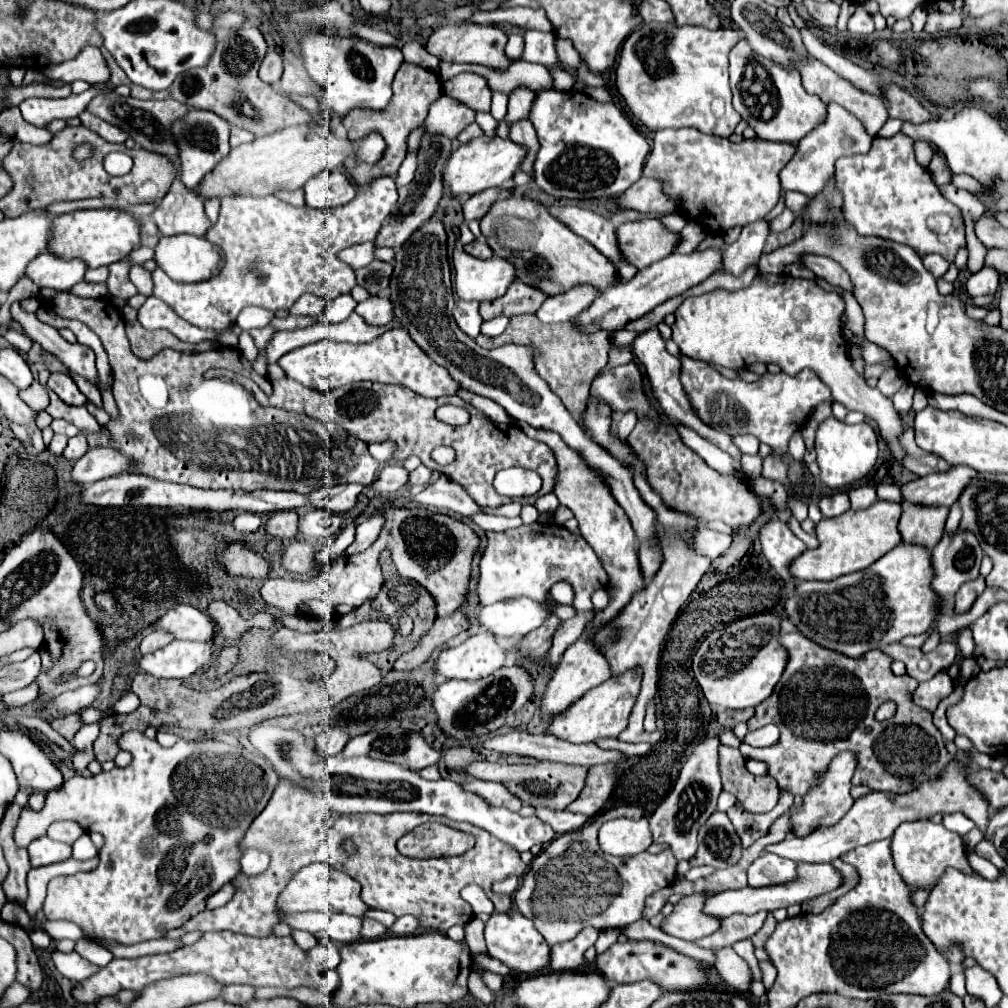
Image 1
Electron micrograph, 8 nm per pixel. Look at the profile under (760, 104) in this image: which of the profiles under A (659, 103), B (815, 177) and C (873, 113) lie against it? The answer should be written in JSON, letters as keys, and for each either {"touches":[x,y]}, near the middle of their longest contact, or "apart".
{"A":{"touches":[730,84]},"B":{"touches":[816,126]},"C":{"touches":[805,87]}}

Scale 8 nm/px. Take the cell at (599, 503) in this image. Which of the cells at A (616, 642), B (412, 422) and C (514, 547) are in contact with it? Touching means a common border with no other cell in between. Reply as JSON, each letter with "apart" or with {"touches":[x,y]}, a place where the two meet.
{"A":{"touches":[621,609]},"B":{"touches":[541,442]},"C":{"touches":[597,557]}}

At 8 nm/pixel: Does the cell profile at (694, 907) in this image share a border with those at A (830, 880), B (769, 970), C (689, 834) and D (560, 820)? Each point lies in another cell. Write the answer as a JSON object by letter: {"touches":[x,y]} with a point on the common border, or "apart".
{"A":{"touches":[708,914]},"B":"apart","C":"apart","D":"apart"}

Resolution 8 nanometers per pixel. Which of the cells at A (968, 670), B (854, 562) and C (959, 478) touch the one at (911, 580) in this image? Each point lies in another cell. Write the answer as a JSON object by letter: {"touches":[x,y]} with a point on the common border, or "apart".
{"A":"apart","B":{"touches":[852,572]},"C":"apart"}

